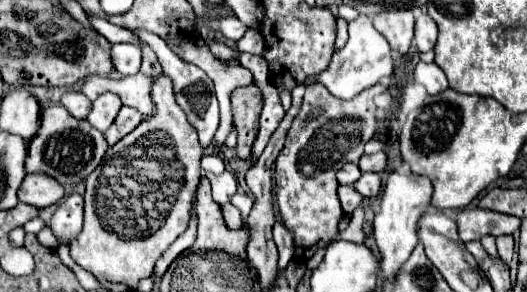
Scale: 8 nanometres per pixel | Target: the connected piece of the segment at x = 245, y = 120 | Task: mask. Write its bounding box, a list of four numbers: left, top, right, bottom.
[232,84,264,158]

